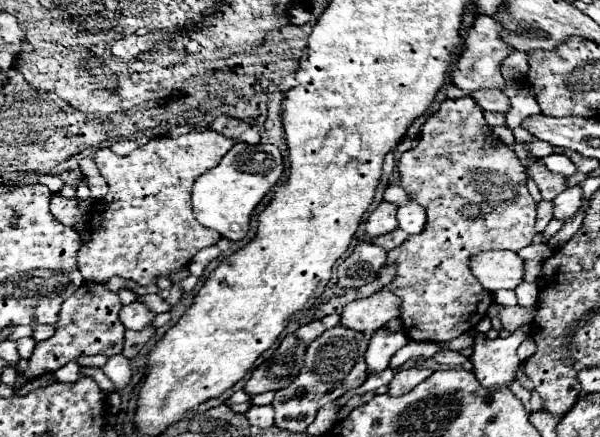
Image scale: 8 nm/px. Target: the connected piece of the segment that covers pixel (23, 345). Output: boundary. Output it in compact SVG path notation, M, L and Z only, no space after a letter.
M21 338L21 340L17 340L17 350L19 350L19 356L21 358L29 358L31 356L31 352L33 352L33 348L35 348L36 341L33 338Z

